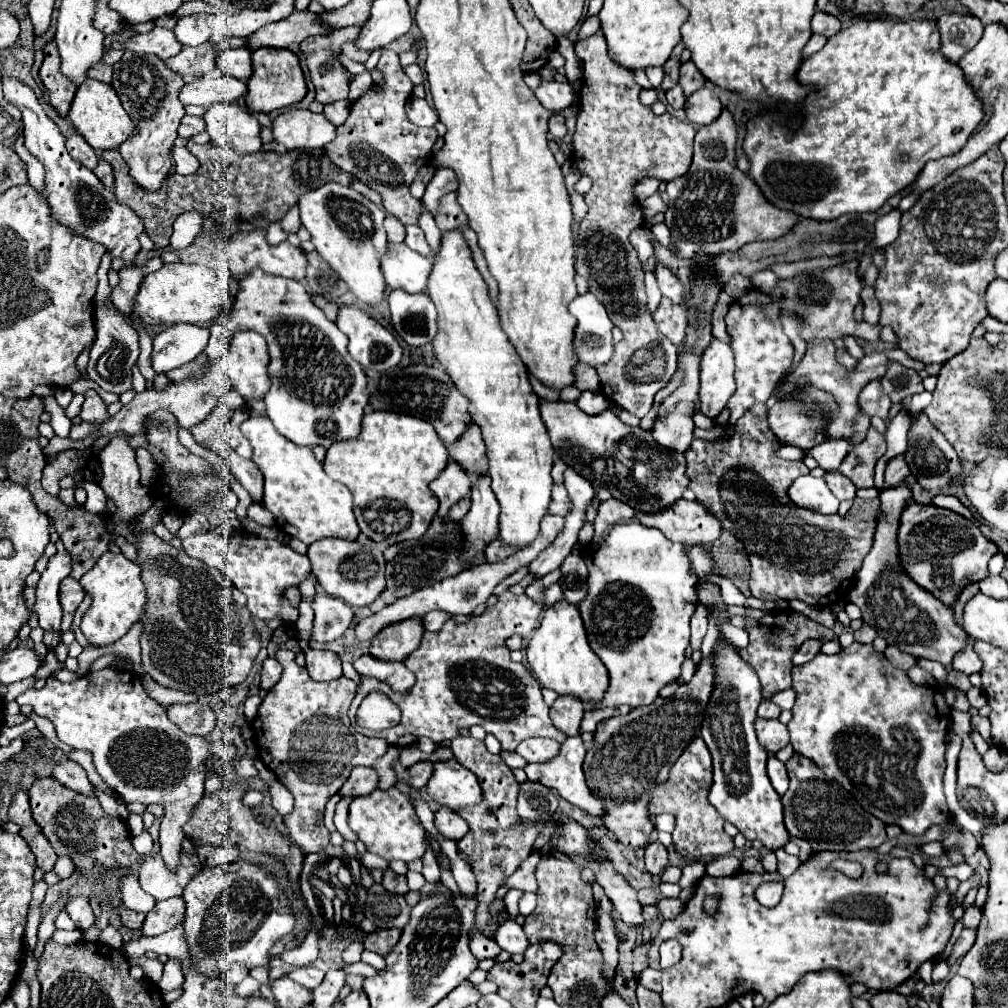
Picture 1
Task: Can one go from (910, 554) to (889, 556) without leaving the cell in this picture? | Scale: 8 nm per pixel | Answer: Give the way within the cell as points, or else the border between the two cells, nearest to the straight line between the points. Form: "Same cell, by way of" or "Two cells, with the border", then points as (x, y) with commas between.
Two cells, with the border (902, 516), (900, 517), (898, 533), (901, 564), (903, 564), (903, 568), (906, 568), (907, 574), (921, 588), (928, 590)

